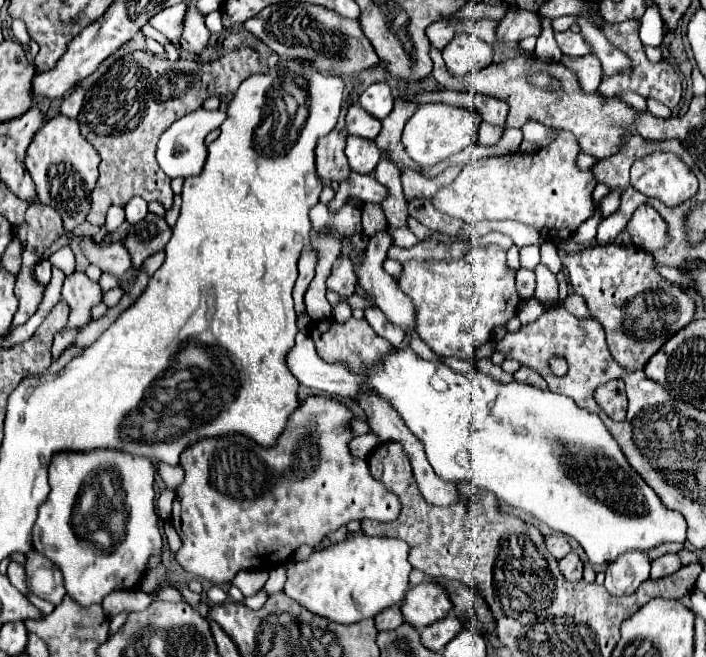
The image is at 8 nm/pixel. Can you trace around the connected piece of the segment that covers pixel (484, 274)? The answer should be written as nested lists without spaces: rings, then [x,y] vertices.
[[[496,244],[476,246],[466,252],[468,260],[452,262],[418,262],[408,260],[402,264],[398,278],[400,290],[414,300],[418,336],[430,344],[440,356],[454,356],[468,360],[474,350],[492,338],[494,326],[506,324],[520,304],[514,274],[506,268],[506,252]]]

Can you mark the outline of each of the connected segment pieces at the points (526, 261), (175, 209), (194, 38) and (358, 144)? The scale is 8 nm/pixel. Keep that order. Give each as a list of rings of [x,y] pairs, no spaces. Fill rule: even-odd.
[[[524,246],[520,248],[520,266],[534,270],[534,266],[540,262],[540,250],[538,246]]]
[[[180,195],[174,196],[174,202],[172,208],[166,211],[165,220],[171,229],[174,228],[176,221],[179,217],[180,208],[181,208],[182,200]]]
[[[188,4],[188,10],[186,10],[186,18],[182,22],[184,30],[180,34],[180,46],[184,50],[190,50],[194,54],[198,54],[200,50],[204,50],[204,46],[208,44],[208,38],[210,38],[210,32],[204,24],[204,16],[196,10],[194,4]]]
[[[348,136],[346,144],[346,156],[350,162],[350,168],[358,174],[372,174],[378,160],[380,160],[380,150],[372,140]]]

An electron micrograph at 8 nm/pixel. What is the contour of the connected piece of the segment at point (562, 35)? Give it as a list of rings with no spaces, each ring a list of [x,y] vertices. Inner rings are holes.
[[[566,30],[566,32],[554,32],[554,38],[562,50],[564,56],[576,60],[576,58],[582,58],[582,56],[588,56],[592,54],[592,48],[590,44],[586,42],[586,38],[578,32],[572,32],[572,30]]]

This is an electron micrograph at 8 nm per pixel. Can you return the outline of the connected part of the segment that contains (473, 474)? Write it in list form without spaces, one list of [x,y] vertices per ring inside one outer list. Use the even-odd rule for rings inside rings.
[[[298,332],[296,346],[288,352],[286,362],[302,386],[320,390],[324,394],[328,392],[330,396],[342,400],[358,402],[360,394],[374,390],[400,414],[410,432],[424,444],[430,466],[444,482],[458,484],[476,480],[478,488],[492,492],[500,502],[514,508],[524,508],[524,512],[542,520],[548,528],[576,538],[588,554],[590,564],[608,564],[624,552],[646,552],[664,542],[686,542],[686,520],[682,520],[682,514],[662,508],[662,502],[656,498],[654,490],[638,476],[634,468],[630,468],[618,442],[614,442],[598,414],[578,408],[572,398],[522,382],[502,384],[480,372],[458,374],[438,360],[418,358],[408,346],[386,354],[372,366],[366,364],[364,370],[356,374],[346,366],[346,362],[322,362],[306,332]],[[570,460],[588,466],[590,478],[580,482],[578,476],[568,470]],[[640,506],[644,508],[642,512],[638,512]]]

